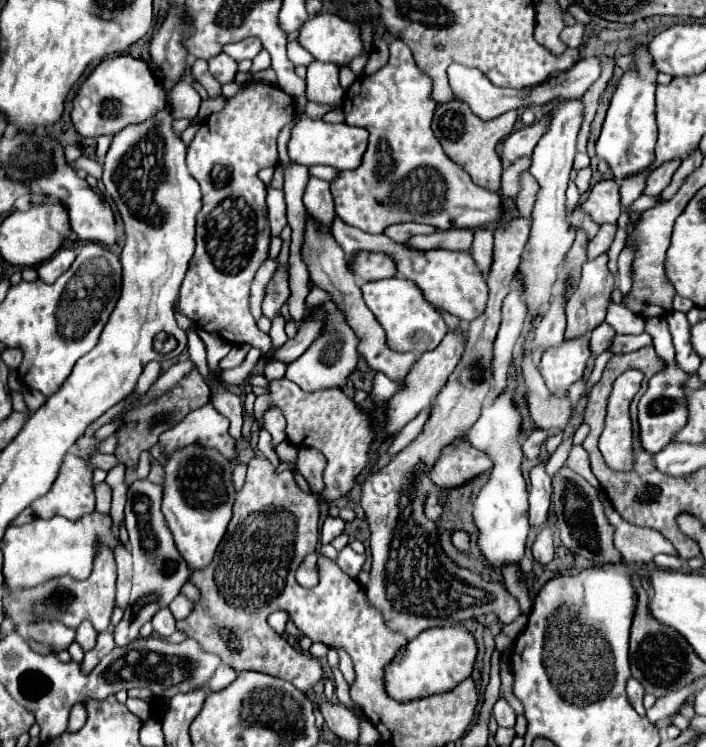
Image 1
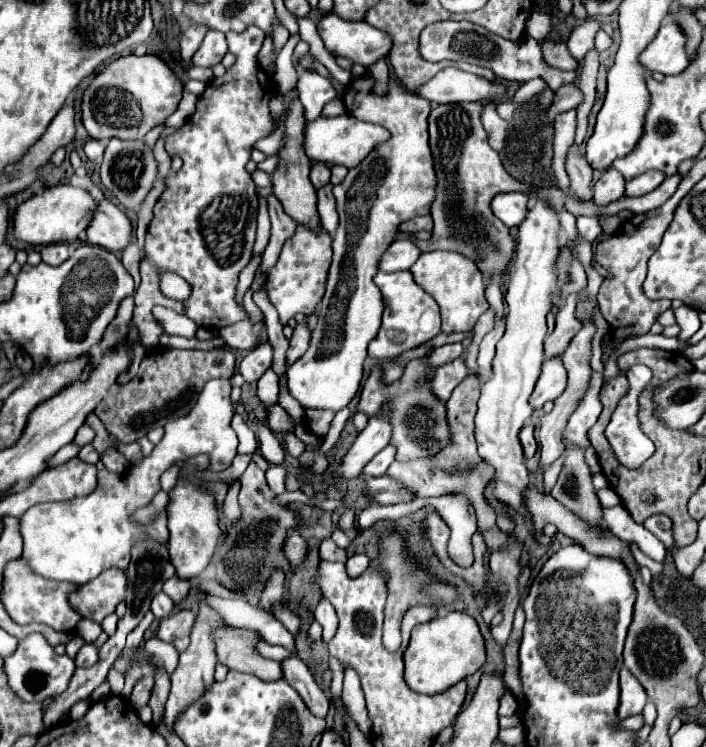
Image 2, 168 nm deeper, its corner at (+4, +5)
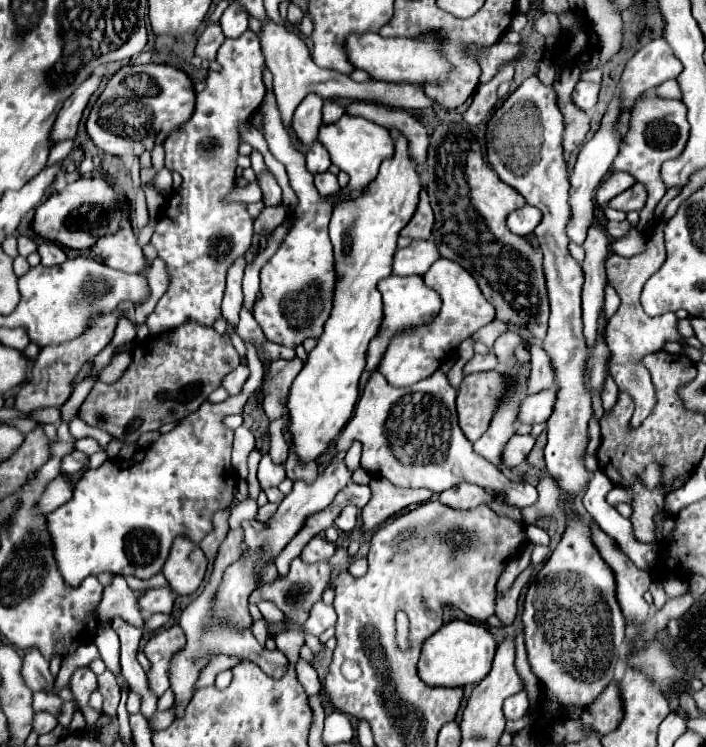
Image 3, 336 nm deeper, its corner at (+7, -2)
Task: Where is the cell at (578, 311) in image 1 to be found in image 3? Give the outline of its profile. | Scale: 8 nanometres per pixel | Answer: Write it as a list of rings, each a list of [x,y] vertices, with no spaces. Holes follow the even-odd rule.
[[[538,344],[532,346],[532,362],[530,362],[530,394],[544,390],[554,384],[554,366],[550,364],[550,356]]]

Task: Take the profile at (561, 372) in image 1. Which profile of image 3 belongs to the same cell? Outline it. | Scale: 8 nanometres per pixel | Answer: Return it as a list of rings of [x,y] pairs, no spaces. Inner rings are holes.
[[[552,386],[552,388],[546,388],[546,390],[540,390],[536,394],[526,396],[520,404],[518,420],[522,424],[538,424],[538,422],[548,420],[552,410],[554,410],[556,394],[558,394],[558,386]]]

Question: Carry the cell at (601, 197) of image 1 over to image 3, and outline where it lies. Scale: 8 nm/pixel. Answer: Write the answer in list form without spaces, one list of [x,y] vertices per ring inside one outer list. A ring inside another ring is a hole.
[[[612,172],[596,190],[596,204],[600,208],[604,208],[614,196],[618,196],[620,192],[624,192],[626,188],[630,188],[636,180],[626,174],[626,172]]]

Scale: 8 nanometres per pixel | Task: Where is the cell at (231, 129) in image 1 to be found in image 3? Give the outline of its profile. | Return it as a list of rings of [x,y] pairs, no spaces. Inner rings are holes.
[[[252,30],[240,38],[224,40],[218,50],[222,72],[208,72],[206,88],[196,96],[196,108],[190,120],[174,128],[166,142],[166,168],[182,176],[182,186],[174,200],[166,200],[163,215],[156,222],[152,246],[164,260],[170,284],[158,300],[154,312],[146,318],[150,332],[164,326],[178,328],[190,320],[202,326],[214,326],[222,316],[220,304],[226,286],[226,272],[252,242],[252,216],[244,202],[226,200],[236,184],[236,160],[240,146],[240,126],[246,124],[264,100],[262,82],[264,54],[260,40]],[[165,216],[167,218],[165,218]],[[166,242],[166,244],[164,244]]]

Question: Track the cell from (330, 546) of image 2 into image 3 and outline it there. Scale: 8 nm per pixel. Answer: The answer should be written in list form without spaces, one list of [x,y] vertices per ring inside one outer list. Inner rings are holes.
[[[316,536],[316,538],[312,538],[312,540],[304,546],[300,558],[302,558],[306,564],[312,564],[312,562],[322,562],[322,560],[332,558],[334,552],[336,552],[336,546],[334,546],[332,542],[328,542],[326,538]]]

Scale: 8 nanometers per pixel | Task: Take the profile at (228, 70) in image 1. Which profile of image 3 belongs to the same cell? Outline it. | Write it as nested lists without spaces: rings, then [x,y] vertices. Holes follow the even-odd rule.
[[[210,24],[210,26],[206,26],[202,30],[194,54],[200,56],[202,60],[210,60],[212,62],[212,60],[216,60],[216,52],[222,46],[222,42],[224,42],[224,34],[220,30],[220,24]]]

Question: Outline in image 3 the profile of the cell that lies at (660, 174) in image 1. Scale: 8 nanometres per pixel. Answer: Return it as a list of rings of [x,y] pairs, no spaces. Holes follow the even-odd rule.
[[[636,182],[632,188],[624,190],[622,194],[618,194],[616,198],[612,198],[608,202],[610,208],[624,210],[624,212],[630,212],[630,210],[640,212],[644,208],[644,204],[646,204],[646,186],[640,182]]]

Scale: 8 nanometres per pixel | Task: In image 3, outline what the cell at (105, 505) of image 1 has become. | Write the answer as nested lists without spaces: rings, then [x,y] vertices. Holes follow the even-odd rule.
[[[188,322],[186,326],[158,334],[158,338],[148,336],[138,342],[132,348],[132,364],[124,378],[114,384],[96,382],[80,406],[80,418],[122,442],[134,444],[144,432],[180,422],[198,410],[238,364],[238,352],[214,328]]]

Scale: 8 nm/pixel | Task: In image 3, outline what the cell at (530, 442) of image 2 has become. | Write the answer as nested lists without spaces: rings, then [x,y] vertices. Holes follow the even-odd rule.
[[[516,434],[514,438],[510,438],[510,442],[504,448],[504,464],[506,466],[522,464],[526,460],[526,456],[530,454],[534,444],[535,439],[530,434],[526,434],[526,436]]]

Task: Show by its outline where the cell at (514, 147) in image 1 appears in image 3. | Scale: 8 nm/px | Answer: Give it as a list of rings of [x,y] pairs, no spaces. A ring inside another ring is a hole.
[[[578,82],[574,92],[572,92],[572,100],[580,110],[586,110],[588,114],[594,112],[596,106],[596,98],[598,98],[598,90],[600,84],[592,84],[592,82]]]

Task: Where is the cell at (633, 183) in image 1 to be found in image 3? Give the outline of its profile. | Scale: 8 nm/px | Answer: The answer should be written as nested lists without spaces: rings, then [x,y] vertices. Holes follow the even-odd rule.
[[[642,94],[636,98],[634,110],[630,112],[630,128],[622,138],[620,144],[620,154],[616,156],[612,170],[618,172],[628,172],[632,174],[638,182],[642,182],[648,190],[648,202],[644,206],[644,210],[640,212],[640,224],[638,230],[644,232],[652,220],[654,220],[654,208],[656,204],[662,200],[662,196],[666,194],[666,186],[662,182],[660,176],[660,168],[666,160],[678,158],[678,154],[682,154],[686,142],[688,142],[688,120],[686,120],[686,106],[682,100],[666,100],[666,98],[658,98],[652,94]]]

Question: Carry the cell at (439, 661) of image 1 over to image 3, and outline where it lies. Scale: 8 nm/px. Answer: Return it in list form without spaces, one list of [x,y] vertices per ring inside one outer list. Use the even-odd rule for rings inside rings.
[[[452,620],[422,644],[418,676],[424,684],[432,688],[462,688],[468,684],[478,684],[490,672],[494,652],[496,642],[492,634],[486,630],[486,626],[466,620]]]

